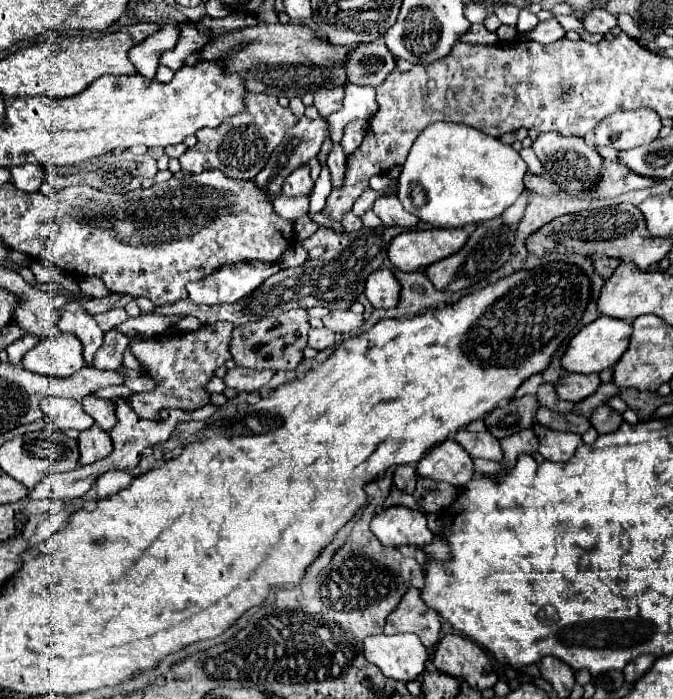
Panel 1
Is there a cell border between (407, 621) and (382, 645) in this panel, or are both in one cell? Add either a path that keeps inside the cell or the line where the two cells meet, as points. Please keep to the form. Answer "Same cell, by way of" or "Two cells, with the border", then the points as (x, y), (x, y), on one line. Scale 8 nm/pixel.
Two cells, with the border (384, 633), (388, 635), (413, 633), (414, 635), (418, 636), (418, 639), (425, 645), (425, 648), (427, 648), (428, 651), (430, 651)

